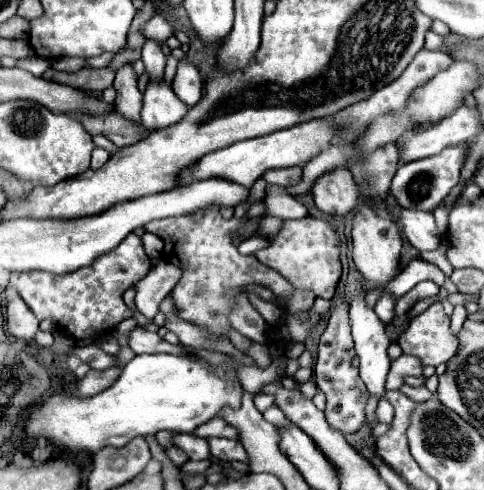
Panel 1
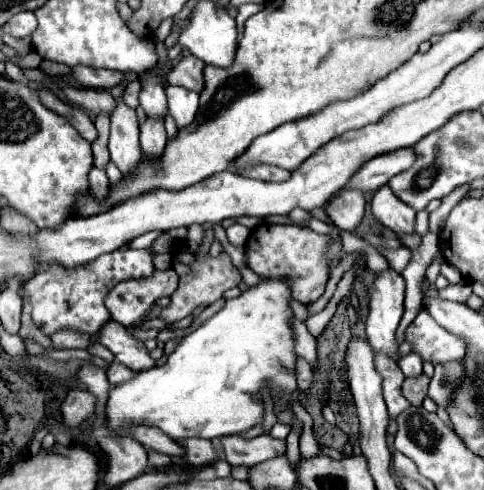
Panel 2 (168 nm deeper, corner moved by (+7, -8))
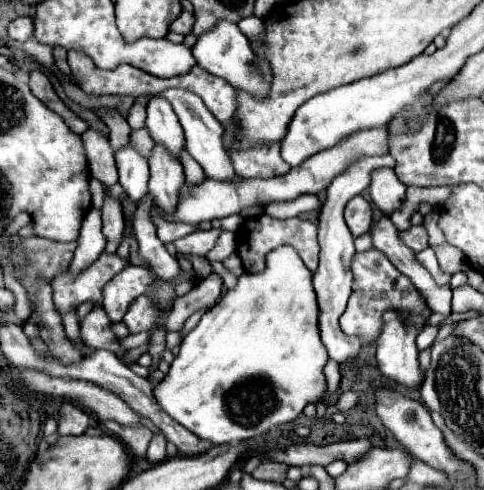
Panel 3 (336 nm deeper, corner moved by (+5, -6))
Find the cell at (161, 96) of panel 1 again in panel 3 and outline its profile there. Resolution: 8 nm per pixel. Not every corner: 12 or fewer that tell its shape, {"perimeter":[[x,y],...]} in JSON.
{"perimeter":[[155,144],[149,194],[163,212],[177,206],[181,162]]}

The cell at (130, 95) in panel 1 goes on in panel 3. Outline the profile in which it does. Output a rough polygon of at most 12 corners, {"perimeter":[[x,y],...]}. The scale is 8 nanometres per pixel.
{"perimeter":[[135,148],[115,152],[119,184],[133,202],[147,194],[147,158]]}

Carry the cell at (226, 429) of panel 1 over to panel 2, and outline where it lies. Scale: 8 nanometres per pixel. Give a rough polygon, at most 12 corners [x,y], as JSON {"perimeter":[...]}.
{"perimeter":[[269,434],[223,440],[231,466],[261,464],[285,454],[285,440]]}

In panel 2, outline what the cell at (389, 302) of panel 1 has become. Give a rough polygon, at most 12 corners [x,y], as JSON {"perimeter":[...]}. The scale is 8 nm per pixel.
{"perimeter":[[379,272],[369,292],[367,340],[399,362],[405,280]]}

